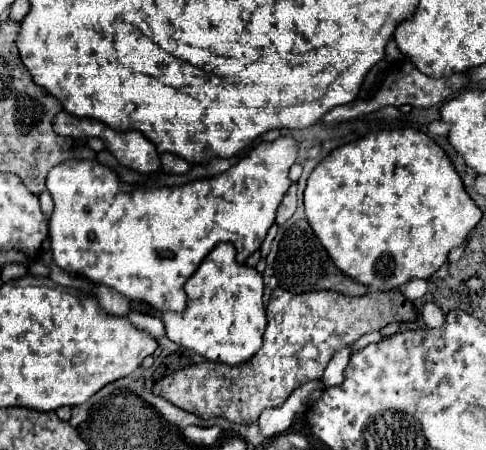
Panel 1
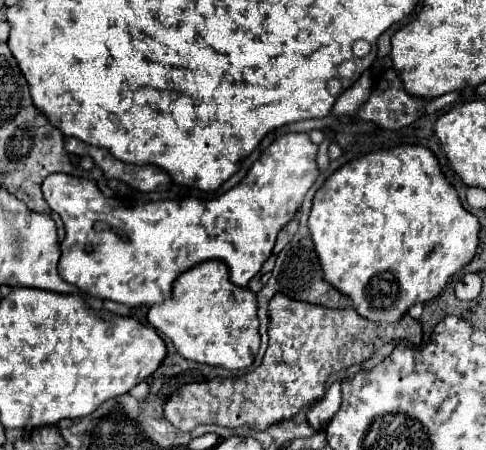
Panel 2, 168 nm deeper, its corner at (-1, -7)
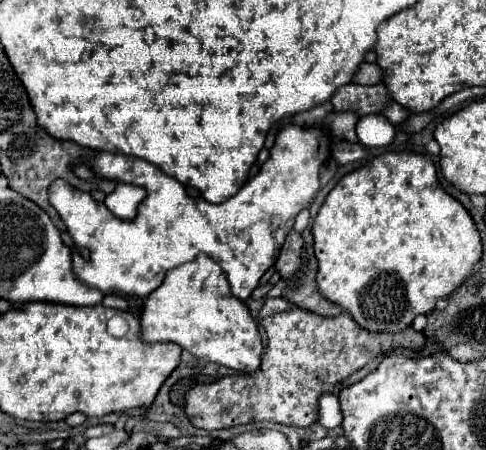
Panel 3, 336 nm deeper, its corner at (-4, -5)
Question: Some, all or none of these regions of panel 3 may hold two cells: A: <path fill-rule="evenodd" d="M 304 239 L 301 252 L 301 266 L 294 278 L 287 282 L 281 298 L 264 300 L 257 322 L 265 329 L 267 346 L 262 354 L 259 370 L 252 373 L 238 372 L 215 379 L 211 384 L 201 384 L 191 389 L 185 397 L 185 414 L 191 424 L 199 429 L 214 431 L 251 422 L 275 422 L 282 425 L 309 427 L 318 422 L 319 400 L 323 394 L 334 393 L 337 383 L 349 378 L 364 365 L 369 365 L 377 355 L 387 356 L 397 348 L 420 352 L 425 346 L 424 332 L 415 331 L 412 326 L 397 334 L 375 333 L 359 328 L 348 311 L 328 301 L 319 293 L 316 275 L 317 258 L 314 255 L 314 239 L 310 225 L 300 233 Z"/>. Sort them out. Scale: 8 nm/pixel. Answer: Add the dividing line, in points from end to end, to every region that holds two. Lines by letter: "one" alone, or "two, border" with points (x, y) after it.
A: two, border (281, 297), (301, 308), (323, 316), (334, 316), (344, 310)

